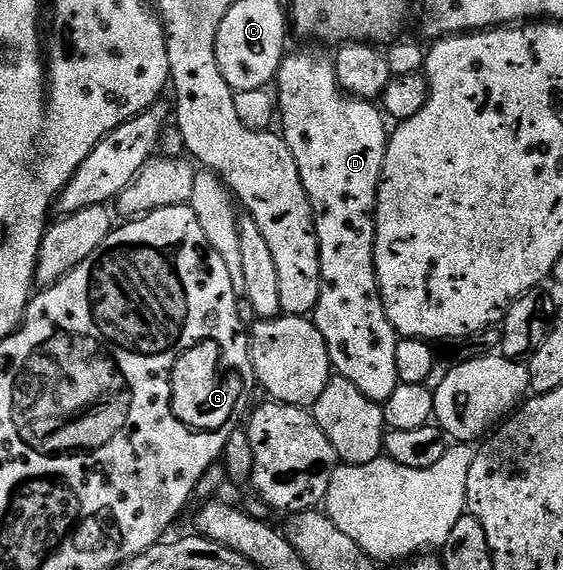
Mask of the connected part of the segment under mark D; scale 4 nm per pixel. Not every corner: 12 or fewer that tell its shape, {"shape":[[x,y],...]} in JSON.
{"shape":[[292,52],[276,108],[320,246],[331,369],[383,405],[374,265],[388,120]]}

